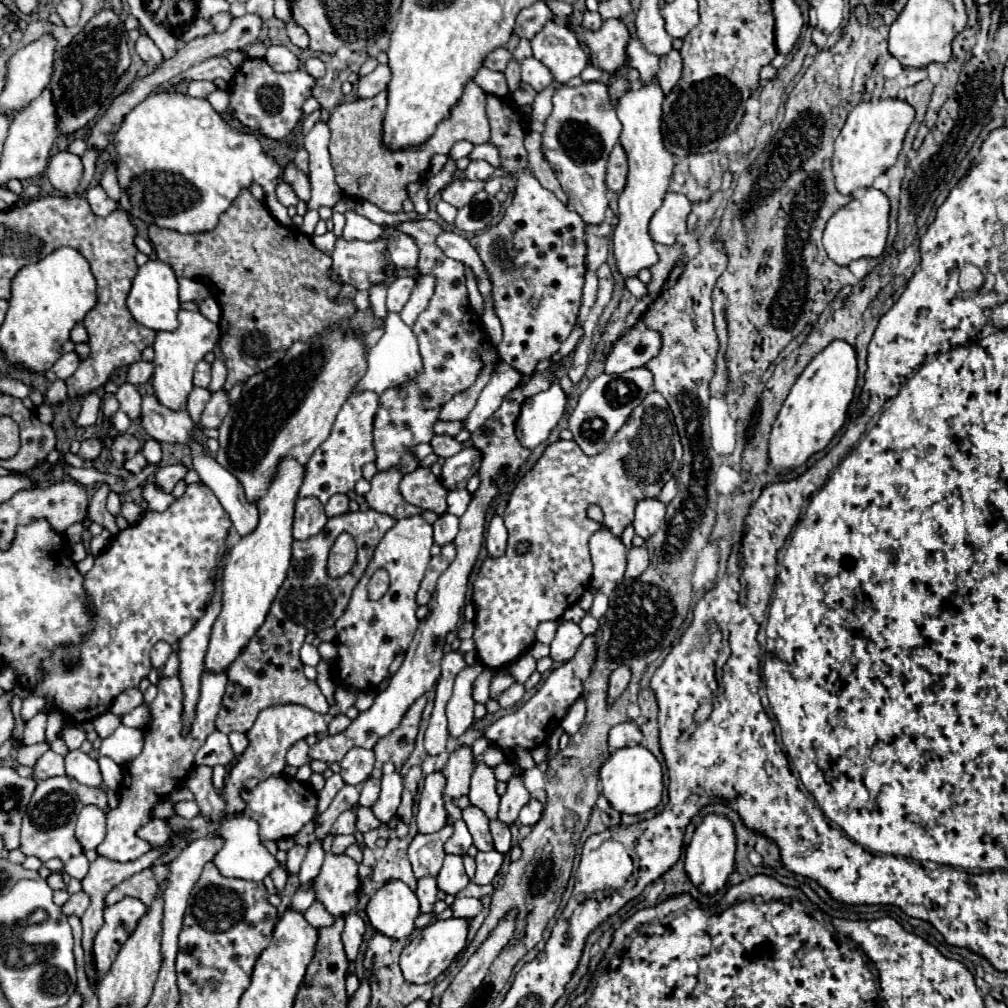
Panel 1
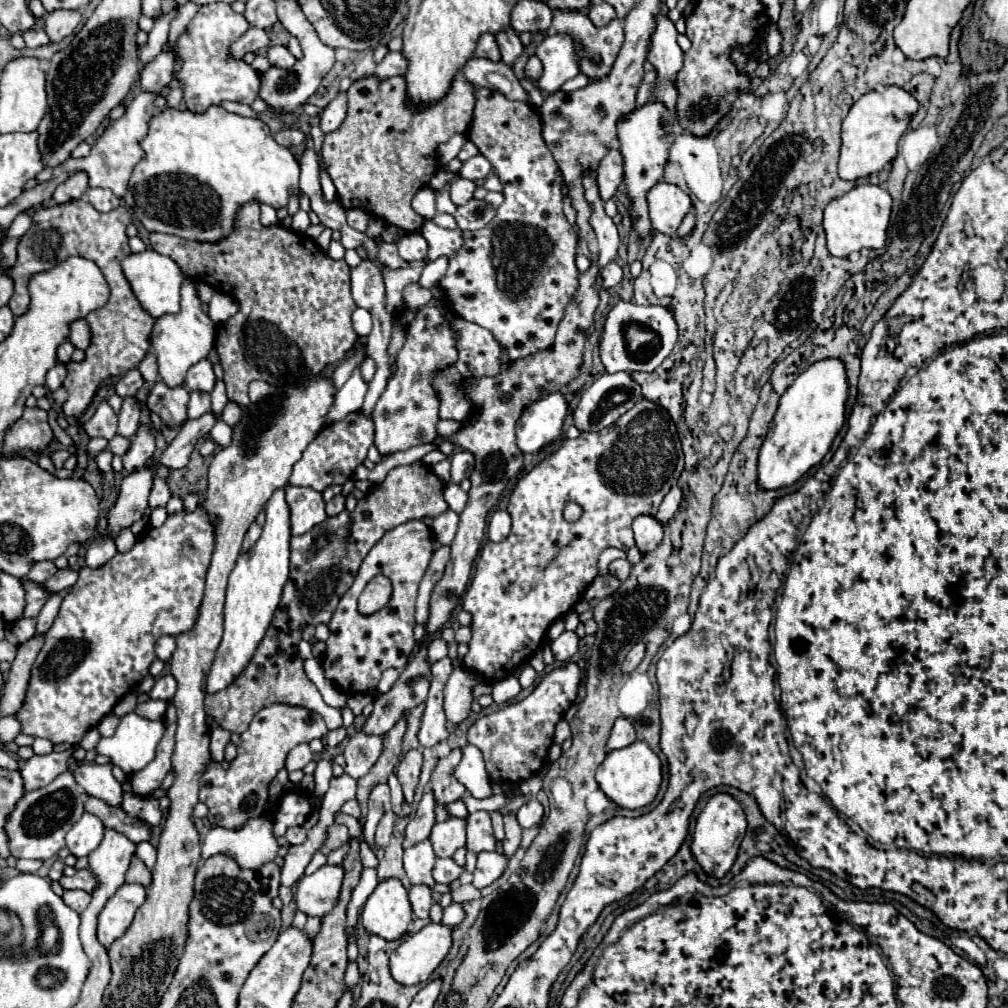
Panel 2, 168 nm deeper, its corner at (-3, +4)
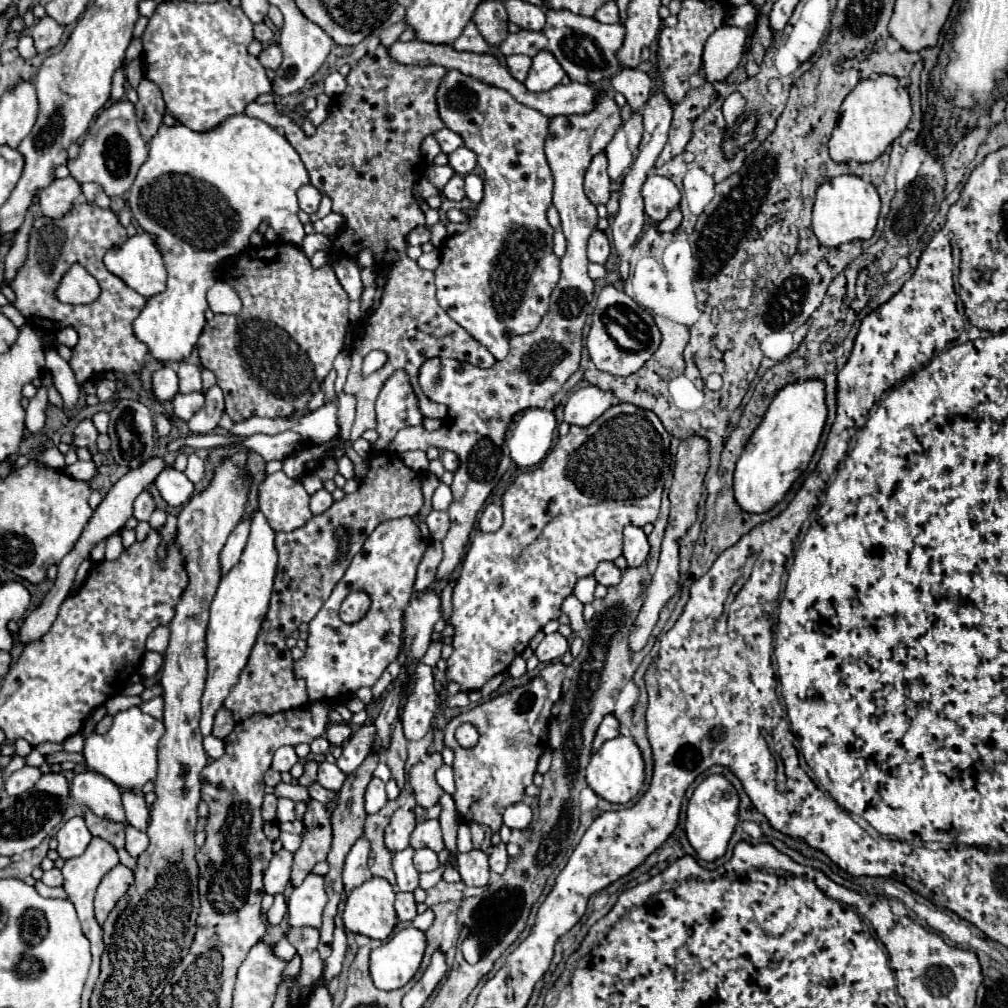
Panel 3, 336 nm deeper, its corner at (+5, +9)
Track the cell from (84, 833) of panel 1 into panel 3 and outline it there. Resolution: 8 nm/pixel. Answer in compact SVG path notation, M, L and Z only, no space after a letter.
M71 817L55 835L57 839L57 853L63 861L75 859L83 855L87 845L91 843L91 833L87 831L83 817Z

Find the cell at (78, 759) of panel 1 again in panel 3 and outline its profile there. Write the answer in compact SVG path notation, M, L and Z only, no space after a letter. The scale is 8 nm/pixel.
M85 771L75 775L71 785L71 797L77 799L87 809L91 809L97 817L127 825L121 803L121 791L119 787L115 787L115 783L103 779L103 775L95 771Z

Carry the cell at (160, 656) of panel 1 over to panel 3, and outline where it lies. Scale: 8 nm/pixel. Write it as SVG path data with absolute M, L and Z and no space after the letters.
M157 627L149 637L147 637L147 649L149 651L157 651L157 653L165 653L169 643L169 629L167 627Z

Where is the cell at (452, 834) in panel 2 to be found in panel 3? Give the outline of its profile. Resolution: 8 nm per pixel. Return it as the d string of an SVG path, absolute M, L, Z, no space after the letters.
M423 821L419 823L413 833L411 833L411 841L409 845L413 849L419 849L419 847L427 847L435 853L439 853L443 849L443 837L441 837L441 827L439 827L439 821Z

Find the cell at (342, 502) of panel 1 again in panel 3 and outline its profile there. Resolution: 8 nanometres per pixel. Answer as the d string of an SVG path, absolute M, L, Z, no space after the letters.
M325 489L315 491L315 493L311 495L311 499L309 499L309 509L311 509L313 515L319 515L319 513L327 511L331 505L333 505L333 497L331 497L331 493L327 493Z

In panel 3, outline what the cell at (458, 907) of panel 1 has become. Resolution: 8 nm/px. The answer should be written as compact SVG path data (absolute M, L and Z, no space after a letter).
M427 909L423 915L417 915L413 921L411 921L411 925L415 927L415 929L421 929L421 931L427 931L427 927L433 923L433 911L431 909Z

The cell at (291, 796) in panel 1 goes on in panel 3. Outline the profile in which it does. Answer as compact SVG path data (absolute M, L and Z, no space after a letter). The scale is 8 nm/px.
M279 799L277 805L277 823L295 821L295 803L291 799Z

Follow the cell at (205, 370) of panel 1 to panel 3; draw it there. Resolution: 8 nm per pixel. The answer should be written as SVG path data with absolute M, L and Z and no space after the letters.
M181 361L177 367L177 375L179 375L179 393L181 395L201 391L201 371L197 365Z

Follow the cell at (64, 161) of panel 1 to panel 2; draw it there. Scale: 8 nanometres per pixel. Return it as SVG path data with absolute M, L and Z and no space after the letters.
M83 170L75 172L73 176L69 176L65 182L61 182L55 192L53 192L53 200L57 204L63 204L63 202L69 202L69 200L77 200L85 194L85 190L89 188L87 186L87 174Z

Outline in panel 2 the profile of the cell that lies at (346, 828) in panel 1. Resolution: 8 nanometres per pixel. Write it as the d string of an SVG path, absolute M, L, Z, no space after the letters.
M333 824L329 828L329 838L327 838L327 844L321 848L321 852L329 854L331 850L339 848L339 844L345 844L349 840L349 832L347 832L347 826L343 824Z

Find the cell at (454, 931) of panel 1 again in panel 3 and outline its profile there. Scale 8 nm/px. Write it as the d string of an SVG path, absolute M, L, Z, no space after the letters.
M407 927L371 951L369 975L377 989L395 991L419 969L425 951L425 933Z

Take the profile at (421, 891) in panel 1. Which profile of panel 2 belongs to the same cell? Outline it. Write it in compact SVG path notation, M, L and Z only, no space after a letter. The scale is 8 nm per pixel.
M415 884L409 890L409 900L413 906L413 912L417 918L429 918L429 908L433 904L431 900L431 888L425 884Z

